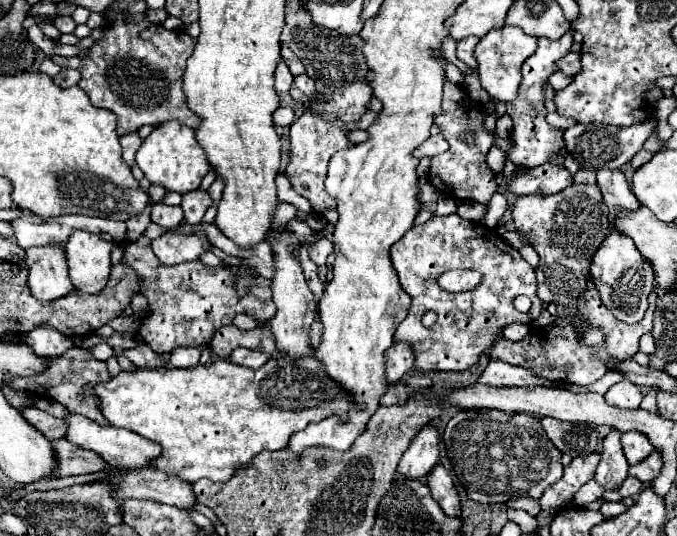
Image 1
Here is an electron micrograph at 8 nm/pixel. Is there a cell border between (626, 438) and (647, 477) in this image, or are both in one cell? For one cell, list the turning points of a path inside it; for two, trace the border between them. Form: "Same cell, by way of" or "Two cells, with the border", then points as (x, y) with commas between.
Two cells, with the border (630, 466), (636, 465), (637, 463), (641, 463), (641, 461), (647, 459), (647, 457), (649, 457), (649, 455), (654, 450)

